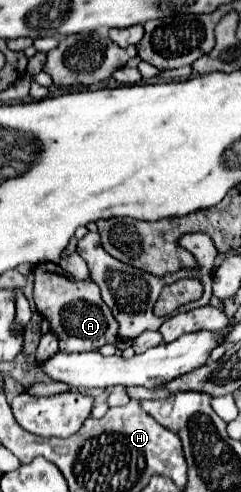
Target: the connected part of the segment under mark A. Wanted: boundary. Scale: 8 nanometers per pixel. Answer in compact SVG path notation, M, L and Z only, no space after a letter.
M55 263L37 265L33 301L41 317L51 321L51 329L59 339L59 351L67 351L67 353L97 351L103 345L117 341L119 325L111 315L109 307L103 303L99 287L91 279L85 279L85 281L75 279Z

